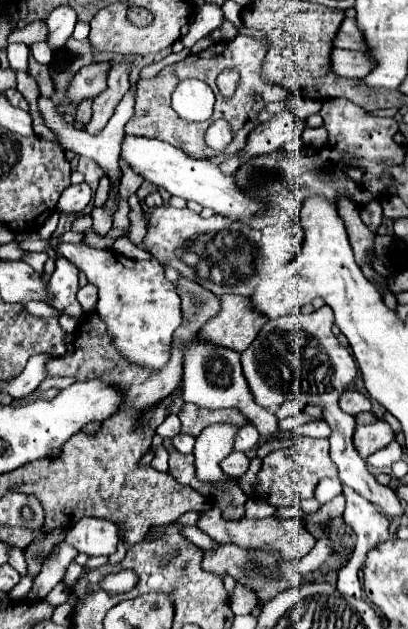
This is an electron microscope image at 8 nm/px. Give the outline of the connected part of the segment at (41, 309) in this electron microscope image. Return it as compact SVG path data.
M30 301L24 305L28 311L32 311L32 315L36 317L50 317L52 313L56 315L56 309L54 307L48 307L46 303L40 303L40 301Z

